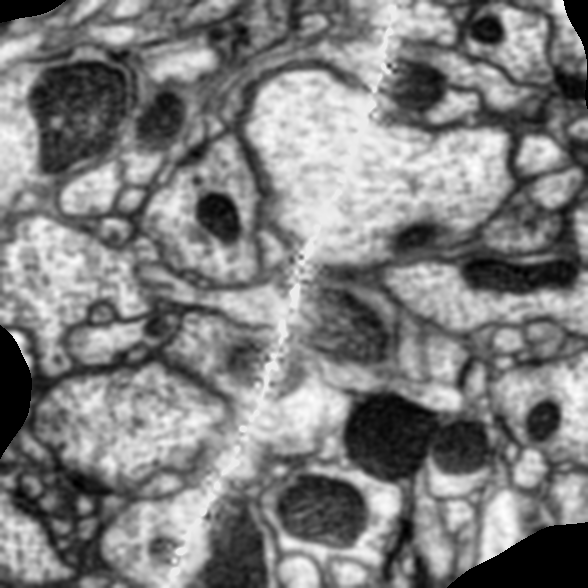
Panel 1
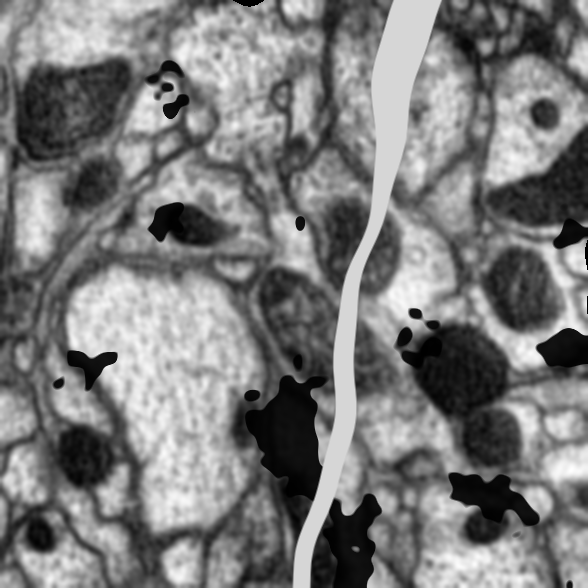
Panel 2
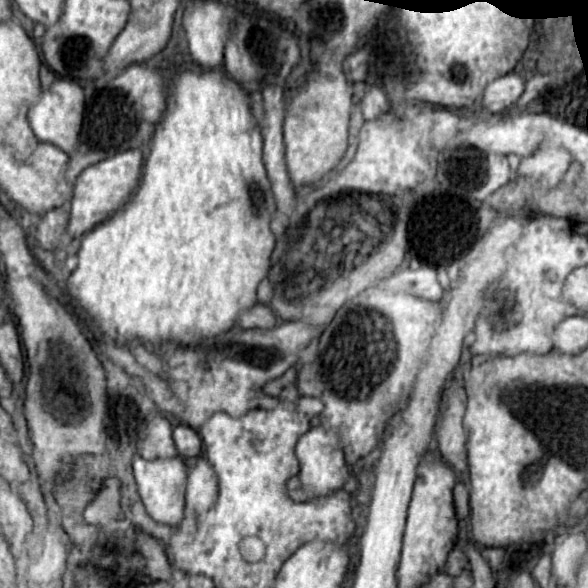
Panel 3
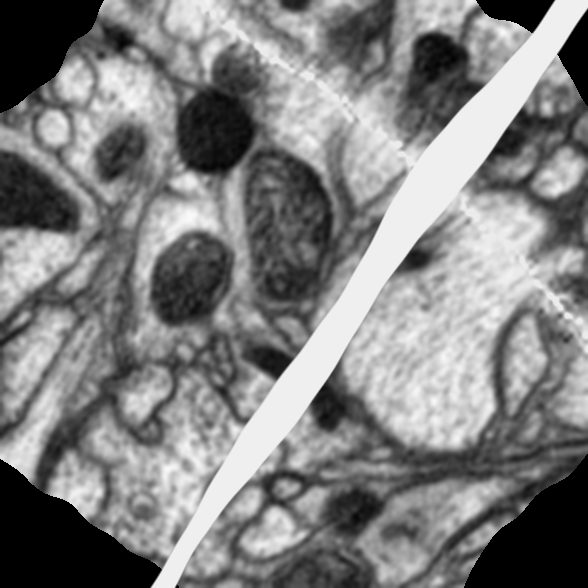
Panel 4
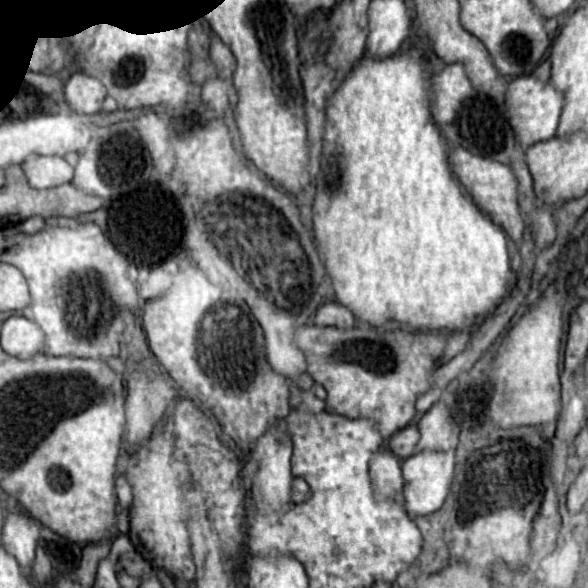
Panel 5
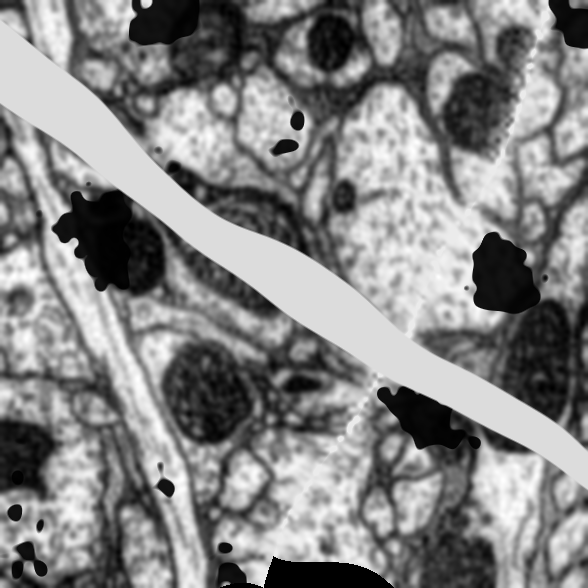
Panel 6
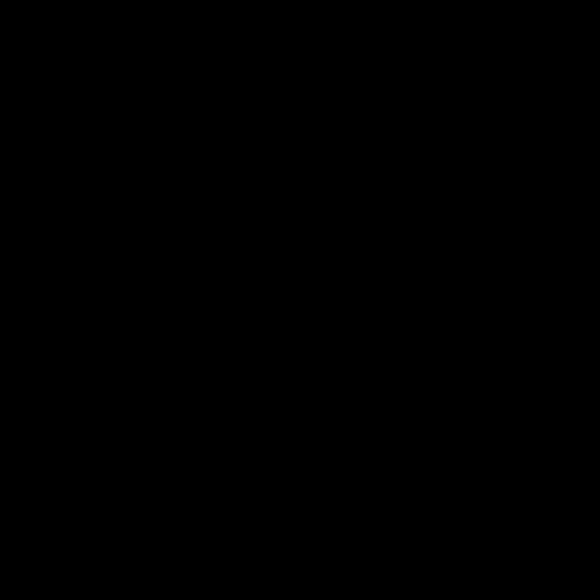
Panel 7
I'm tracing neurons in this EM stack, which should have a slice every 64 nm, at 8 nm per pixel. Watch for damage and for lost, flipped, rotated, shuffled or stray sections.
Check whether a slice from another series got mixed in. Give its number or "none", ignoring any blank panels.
none

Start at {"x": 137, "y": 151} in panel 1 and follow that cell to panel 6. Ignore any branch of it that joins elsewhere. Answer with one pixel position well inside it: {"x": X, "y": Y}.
{"x": 416, "y": 462}

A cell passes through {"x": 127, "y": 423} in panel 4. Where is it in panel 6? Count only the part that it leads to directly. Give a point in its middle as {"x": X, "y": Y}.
{"x": 245, "y": 477}

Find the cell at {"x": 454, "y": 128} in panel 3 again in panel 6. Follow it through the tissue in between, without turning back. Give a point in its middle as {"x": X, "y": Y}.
{"x": 145, "y": 104}

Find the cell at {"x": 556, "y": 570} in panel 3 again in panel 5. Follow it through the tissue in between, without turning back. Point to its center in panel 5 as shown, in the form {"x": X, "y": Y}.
{"x": 20, "y": 537}

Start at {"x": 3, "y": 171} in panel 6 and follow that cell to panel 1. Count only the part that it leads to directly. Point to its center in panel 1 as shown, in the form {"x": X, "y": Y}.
{"x": 454, "y": 512}

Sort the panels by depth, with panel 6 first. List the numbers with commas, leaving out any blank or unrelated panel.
6, 3, 4, 5, 2, 1

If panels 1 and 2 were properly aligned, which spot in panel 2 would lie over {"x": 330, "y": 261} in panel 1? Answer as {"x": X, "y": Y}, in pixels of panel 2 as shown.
{"x": 250, "y": 343}

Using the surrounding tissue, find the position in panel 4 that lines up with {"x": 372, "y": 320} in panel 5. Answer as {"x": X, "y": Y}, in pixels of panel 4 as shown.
{"x": 348, "y": 379}

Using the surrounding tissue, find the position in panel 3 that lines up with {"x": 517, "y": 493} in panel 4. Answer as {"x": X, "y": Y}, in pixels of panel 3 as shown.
{"x": 12, "y": 286}

